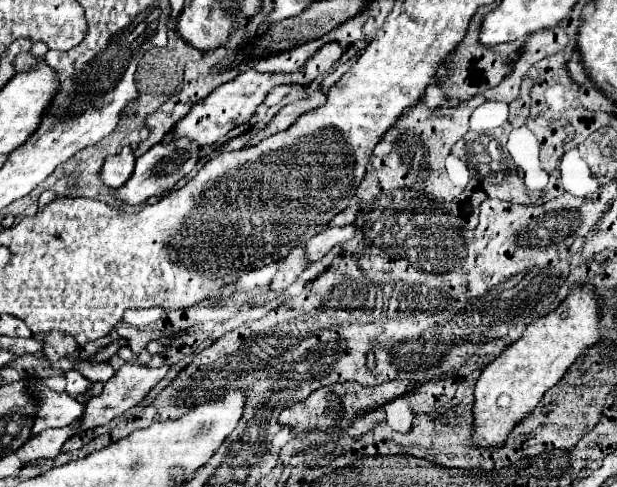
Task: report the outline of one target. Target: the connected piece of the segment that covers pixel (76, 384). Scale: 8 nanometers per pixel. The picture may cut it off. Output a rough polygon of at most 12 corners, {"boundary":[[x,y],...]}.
{"boundary":[[66,371],[66,393],[84,395],[94,383],[80,371]]}

